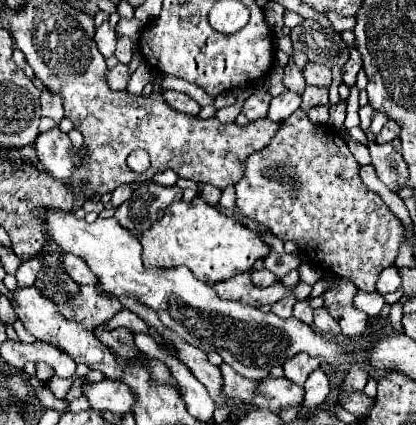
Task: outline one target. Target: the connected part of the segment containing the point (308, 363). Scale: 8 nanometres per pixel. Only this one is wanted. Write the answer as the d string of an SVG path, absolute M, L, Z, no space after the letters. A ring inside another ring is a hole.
M296 354L294 358L290 358L286 364L284 364L284 376L294 382L294 384L304 384L308 374L312 370L316 370L320 366L320 362L316 358L310 358L308 354Z

